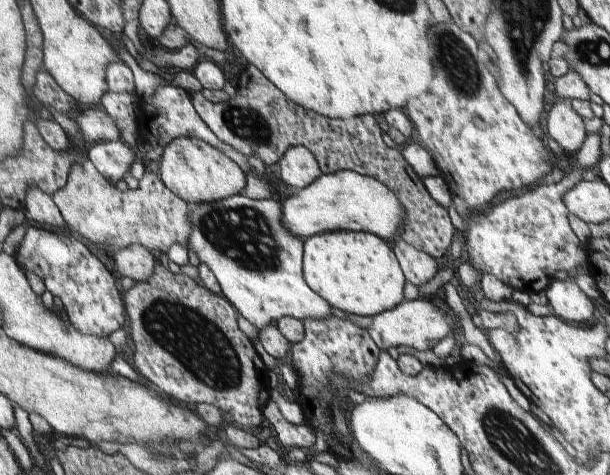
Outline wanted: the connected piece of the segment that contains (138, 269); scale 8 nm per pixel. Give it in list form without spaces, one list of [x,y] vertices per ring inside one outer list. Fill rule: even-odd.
[[[140,245],[127,246],[114,256],[117,273],[137,281],[148,280],[155,272],[157,254]]]

